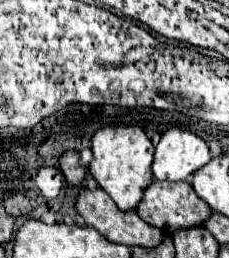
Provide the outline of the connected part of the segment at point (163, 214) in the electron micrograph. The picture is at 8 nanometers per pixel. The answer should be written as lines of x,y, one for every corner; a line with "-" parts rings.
154,180
150,188
146,188
142,202
136,208
136,214
148,222
154,228
164,230
166,234
174,234
178,228
194,228
194,226
204,226
204,222
210,218
212,210
204,204
202,198
196,196
192,186
188,182
158,182

